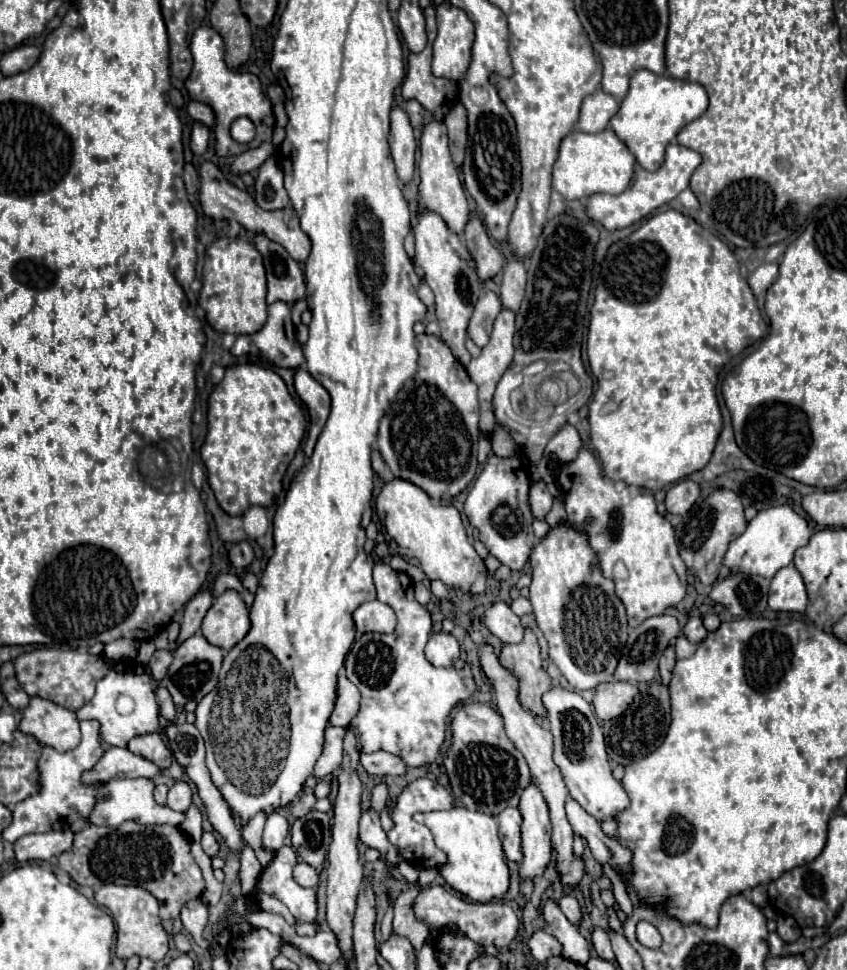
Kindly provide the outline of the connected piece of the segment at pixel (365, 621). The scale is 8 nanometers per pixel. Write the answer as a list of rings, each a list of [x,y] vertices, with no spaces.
[[[367,601],[361,607],[357,607],[357,611],[353,613],[355,625],[359,633],[393,633],[397,619],[395,619],[395,611],[381,603],[381,601]]]

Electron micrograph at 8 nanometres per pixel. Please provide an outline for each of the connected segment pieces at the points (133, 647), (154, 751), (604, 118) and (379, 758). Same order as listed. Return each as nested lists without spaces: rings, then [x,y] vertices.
[[[117,639],[109,645],[105,645],[105,657],[111,661],[119,661],[119,659],[135,659],[139,653],[139,643],[131,641],[131,639]]]
[[[149,733],[149,735],[139,735],[139,737],[133,737],[129,741],[129,751],[155,763],[161,771],[165,771],[171,761],[173,761],[173,755],[171,751],[167,749],[165,745],[165,739],[157,733]]]
[[[597,89],[595,93],[583,99],[581,115],[579,115],[579,129],[585,133],[603,131],[617,111],[619,111],[619,101],[613,95]]]
[[[387,751],[361,753],[361,765],[371,775],[403,775],[407,771],[407,763]]]

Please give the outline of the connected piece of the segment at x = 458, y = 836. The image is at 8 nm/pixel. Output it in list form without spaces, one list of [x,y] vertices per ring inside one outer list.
[[[463,807],[419,813],[417,817],[431,829],[435,845],[447,853],[447,863],[445,867],[439,867],[439,873],[455,891],[465,895],[471,903],[489,903],[493,899],[503,899],[503,895],[509,891],[509,867],[495,817],[467,811]]]

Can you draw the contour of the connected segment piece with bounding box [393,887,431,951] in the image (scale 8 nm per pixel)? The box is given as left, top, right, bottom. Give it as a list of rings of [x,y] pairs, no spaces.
[[[415,887],[397,897],[395,919],[393,919],[393,931],[397,935],[407,937],[417,951],[423,947],[423,943],[427,941],[427,935],[431,931],[431,927],[425,921],[417,919],[415,911],[413,911],[413,903],[415,903],[418,893],[419,890]]]

